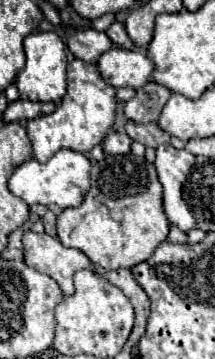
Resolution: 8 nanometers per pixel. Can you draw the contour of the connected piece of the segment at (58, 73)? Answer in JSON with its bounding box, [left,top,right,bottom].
[16,32,66,104]

